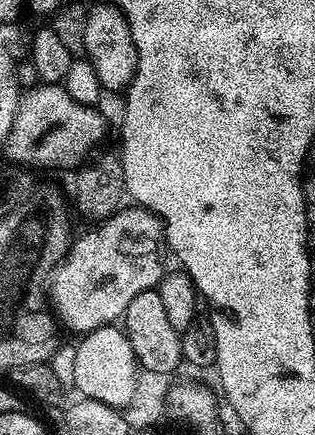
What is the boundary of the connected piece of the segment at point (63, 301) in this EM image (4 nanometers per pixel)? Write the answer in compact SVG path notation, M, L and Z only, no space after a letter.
M122 207L112 217L104 218L98 229L89 229L81 238L70 244L65 258L53 268L51 280L47 285L47 297L51 302L52 312L56 320L61 321L76 335L84 335L97 328L112 326L125 316L127 306L135 295L143 295L143 291L156 289L161 278L167 272L167 266L161 262L163 253L163 226L151 210L140 207Z

